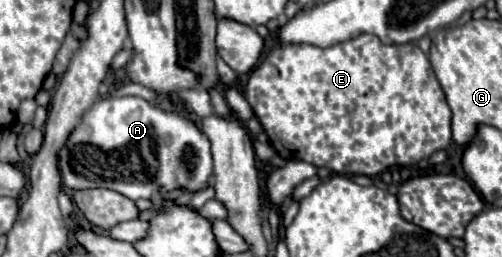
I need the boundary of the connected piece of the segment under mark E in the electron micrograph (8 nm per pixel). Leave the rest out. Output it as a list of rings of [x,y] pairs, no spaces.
[[[360,35],[356,39],[348,39],[344,43],[336,43],[332,47],[312,47],[306,43],[288,43],[288,45],[274,45],[272,51],[268,53],[268,57],[252,71],[248,83],[246,83],[246,101],[250,103],[254,115],[260,119],[268,139],[272,141],[272,147],[276,149],[276,153],[284,159],[300,159],[300,161],[308,161],[314,163],[318,167],[328,167],[334,173],[344,173],[344,175],[368,175],[374,177],[394,165],[414,165],[424,157],[430,157],[434,151],[438,149],[446,149],[452,141],[452,129],[450,129],[450,107],[444,99],[444,93],[438,85],[438,79],[432,71],[432,65],[428,61],[428,57],[422,53],[422,49],[414,43],[406,43],[400,47],[392,47],[392,45],[384,45],[380,43],[380,39],[376,39],[376,35]]]

